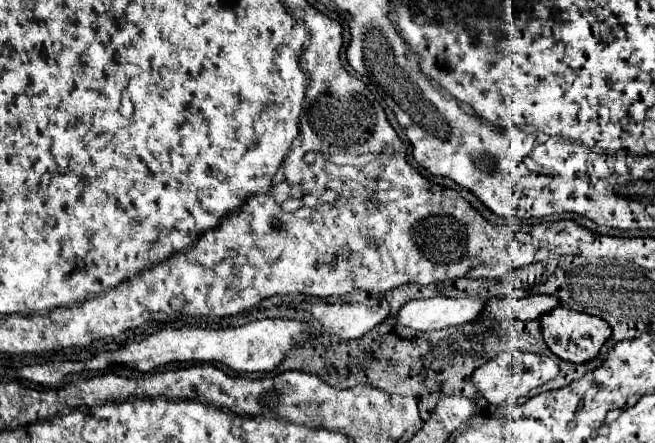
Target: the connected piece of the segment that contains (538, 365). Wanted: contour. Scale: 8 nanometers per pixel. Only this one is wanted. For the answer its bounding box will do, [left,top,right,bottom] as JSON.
[472,350,558,404]

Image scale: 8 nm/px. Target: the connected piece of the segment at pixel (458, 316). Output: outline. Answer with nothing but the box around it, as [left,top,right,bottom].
[394,298,484,332]

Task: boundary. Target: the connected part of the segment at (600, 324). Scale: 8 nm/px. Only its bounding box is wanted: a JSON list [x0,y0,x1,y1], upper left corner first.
[540,306,612,364]

